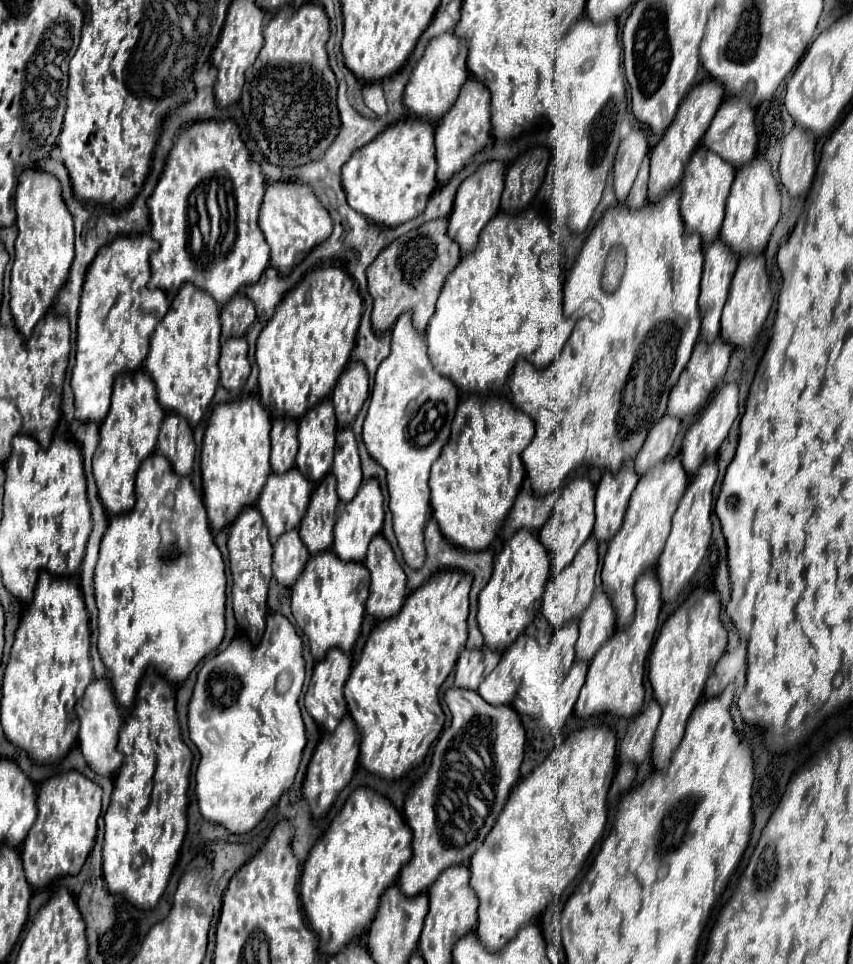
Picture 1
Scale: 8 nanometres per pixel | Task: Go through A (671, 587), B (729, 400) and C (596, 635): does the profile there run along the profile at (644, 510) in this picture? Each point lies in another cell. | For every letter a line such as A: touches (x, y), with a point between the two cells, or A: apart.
A: touches (671, 524)
B: touches (683, 466)
C: touches (611, 604)

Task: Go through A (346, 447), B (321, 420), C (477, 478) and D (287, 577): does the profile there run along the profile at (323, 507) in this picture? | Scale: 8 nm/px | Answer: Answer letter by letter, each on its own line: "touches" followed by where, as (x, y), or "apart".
A: touches (335, 487)
B: touches (323, 479)
C: apart
D: touches (303, 543)

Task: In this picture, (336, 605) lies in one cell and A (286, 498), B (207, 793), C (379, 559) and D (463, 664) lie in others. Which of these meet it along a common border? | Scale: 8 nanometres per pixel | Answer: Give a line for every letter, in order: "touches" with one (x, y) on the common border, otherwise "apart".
A: apart
B: touches (298, 630)
C: touches (368, 586)
D: apart

